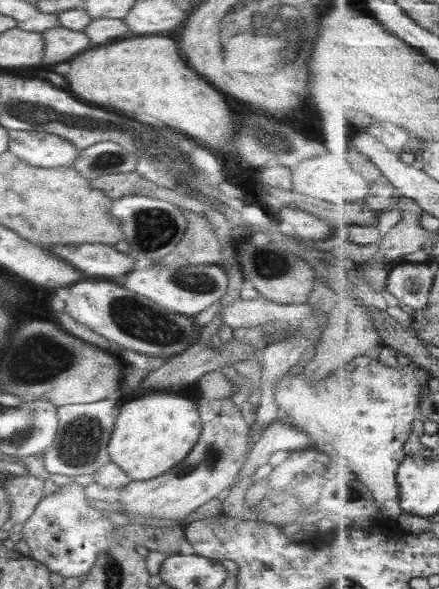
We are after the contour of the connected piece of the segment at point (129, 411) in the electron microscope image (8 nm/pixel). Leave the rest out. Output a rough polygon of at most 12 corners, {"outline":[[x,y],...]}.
{"outline":[[154,391],[119,402],[109,461],[129,481],[180,463],[197,404]]}

